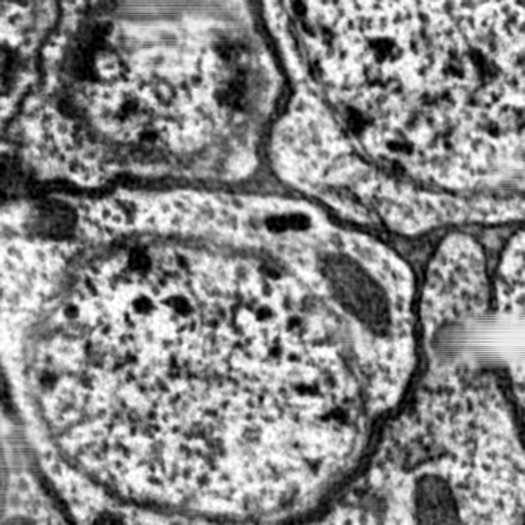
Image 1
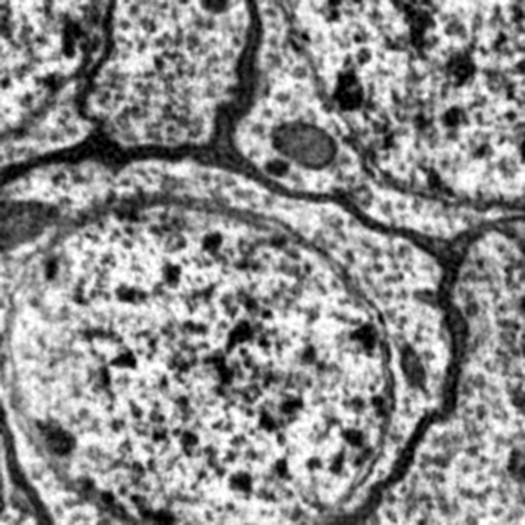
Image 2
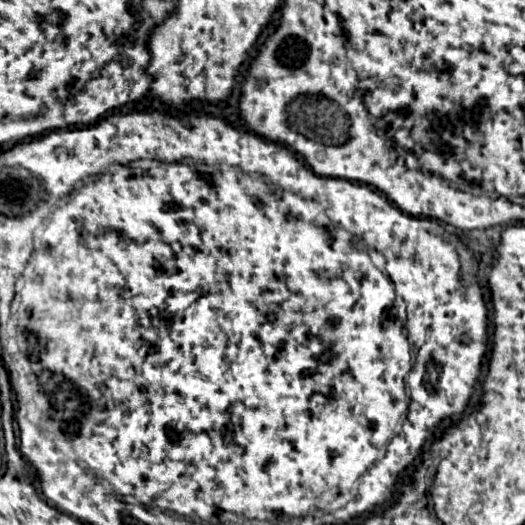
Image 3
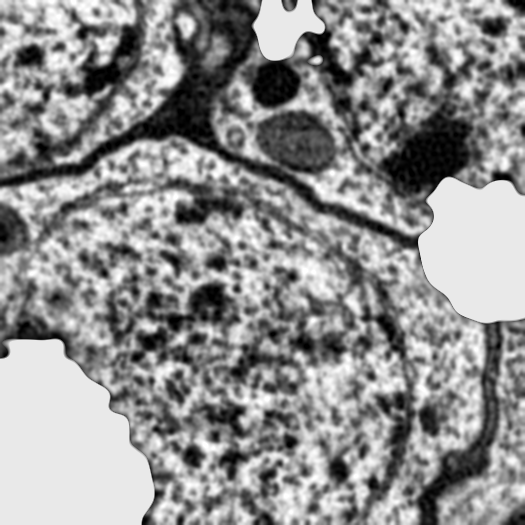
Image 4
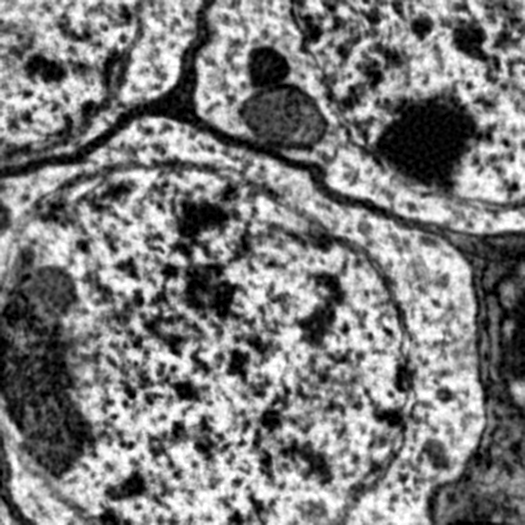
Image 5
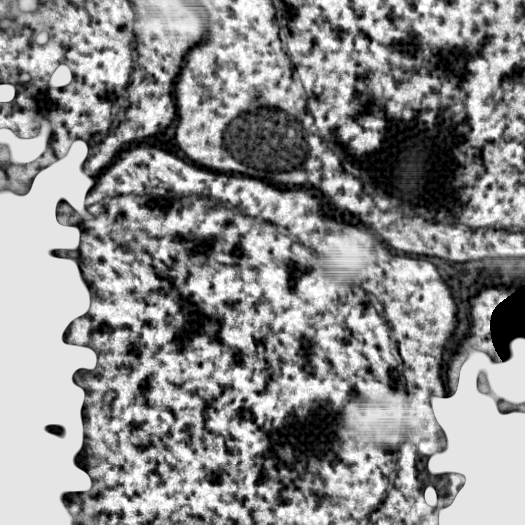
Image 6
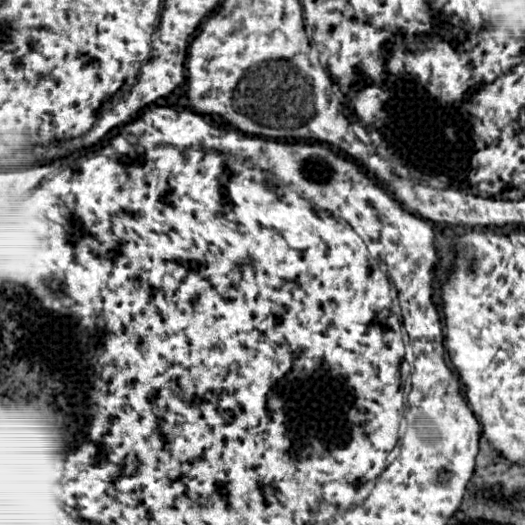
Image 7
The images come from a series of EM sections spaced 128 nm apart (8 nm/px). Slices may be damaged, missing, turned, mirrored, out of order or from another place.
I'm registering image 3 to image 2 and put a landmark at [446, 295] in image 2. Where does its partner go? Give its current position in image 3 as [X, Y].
[462, 283]

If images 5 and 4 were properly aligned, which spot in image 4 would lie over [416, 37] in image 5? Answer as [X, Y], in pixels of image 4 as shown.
[430, 55]

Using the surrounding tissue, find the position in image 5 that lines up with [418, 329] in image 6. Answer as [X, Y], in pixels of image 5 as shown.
[429, 302]

